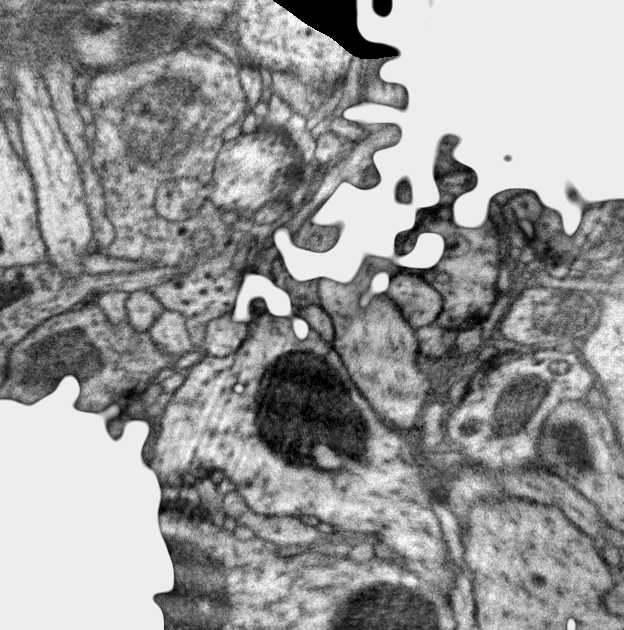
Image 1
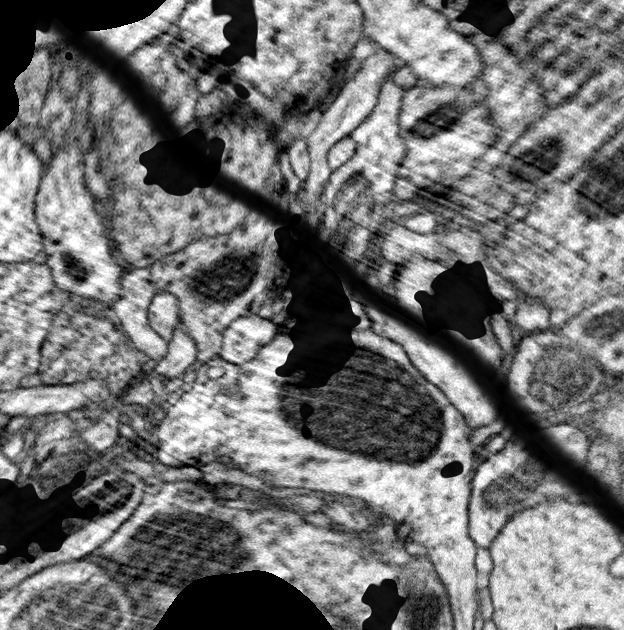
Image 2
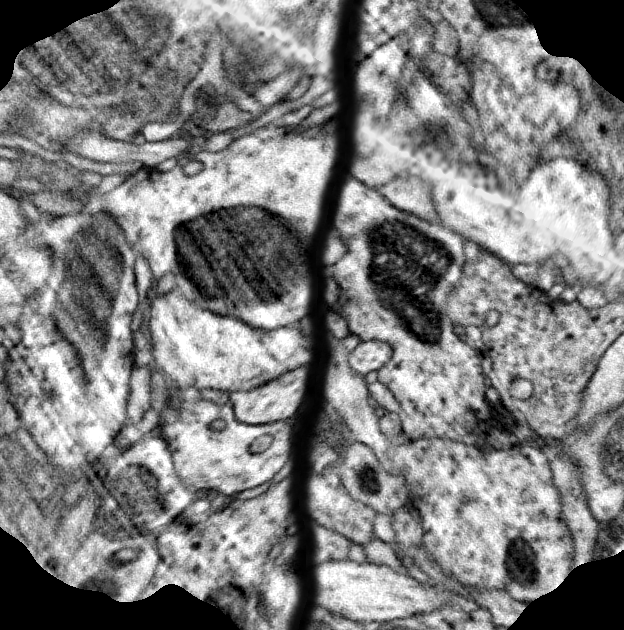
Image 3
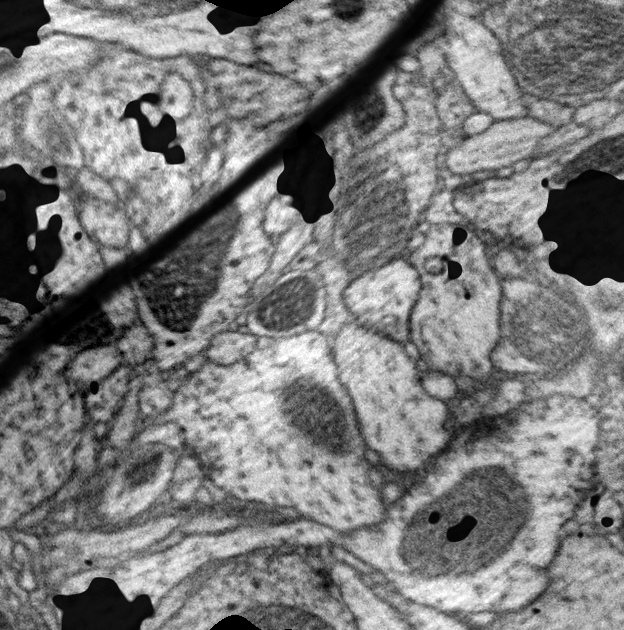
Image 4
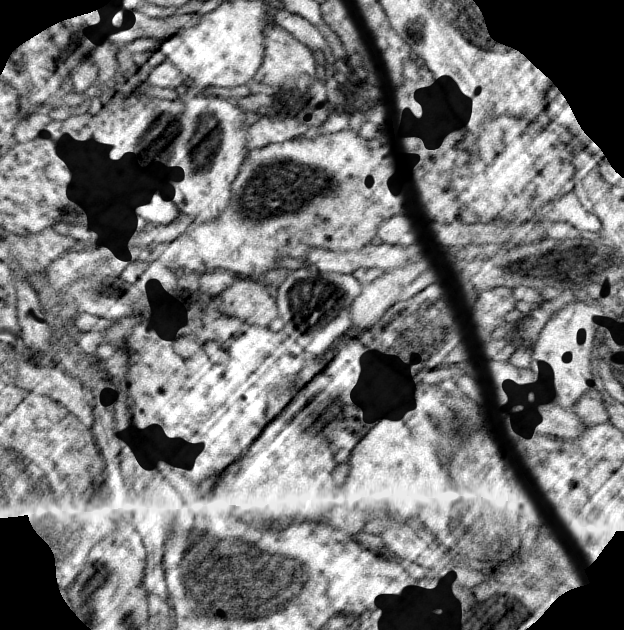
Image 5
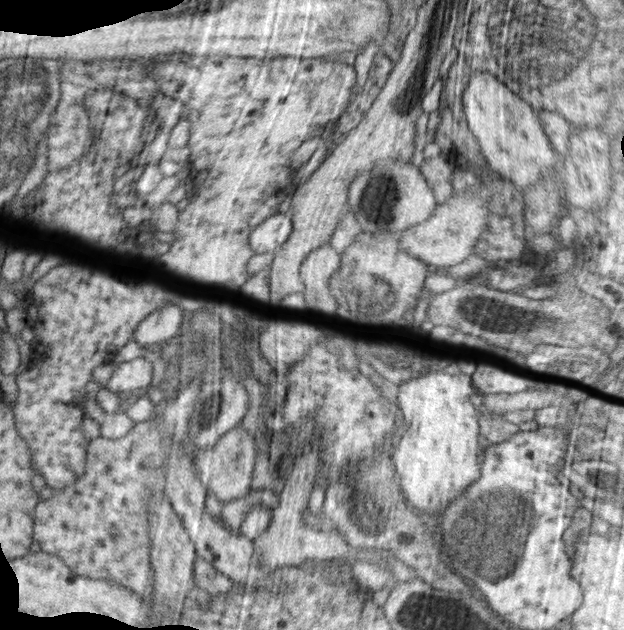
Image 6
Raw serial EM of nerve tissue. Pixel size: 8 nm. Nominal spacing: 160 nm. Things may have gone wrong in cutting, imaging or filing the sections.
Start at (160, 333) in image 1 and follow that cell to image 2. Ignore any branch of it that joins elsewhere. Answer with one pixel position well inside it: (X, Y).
(182, 356)

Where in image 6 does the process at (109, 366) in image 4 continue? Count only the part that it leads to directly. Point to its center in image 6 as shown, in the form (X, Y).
(161, 326)

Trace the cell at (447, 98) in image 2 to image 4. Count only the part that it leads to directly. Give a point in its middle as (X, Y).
(454, 106)

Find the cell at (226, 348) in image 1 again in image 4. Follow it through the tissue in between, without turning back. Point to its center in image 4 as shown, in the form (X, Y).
(229, 347)

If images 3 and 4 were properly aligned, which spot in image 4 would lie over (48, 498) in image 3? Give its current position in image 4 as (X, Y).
(622, 394)

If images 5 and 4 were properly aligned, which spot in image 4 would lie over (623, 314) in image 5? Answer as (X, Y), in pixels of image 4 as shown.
(513, 33)

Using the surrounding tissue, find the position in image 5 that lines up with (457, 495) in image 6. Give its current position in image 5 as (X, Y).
(239, 540)

